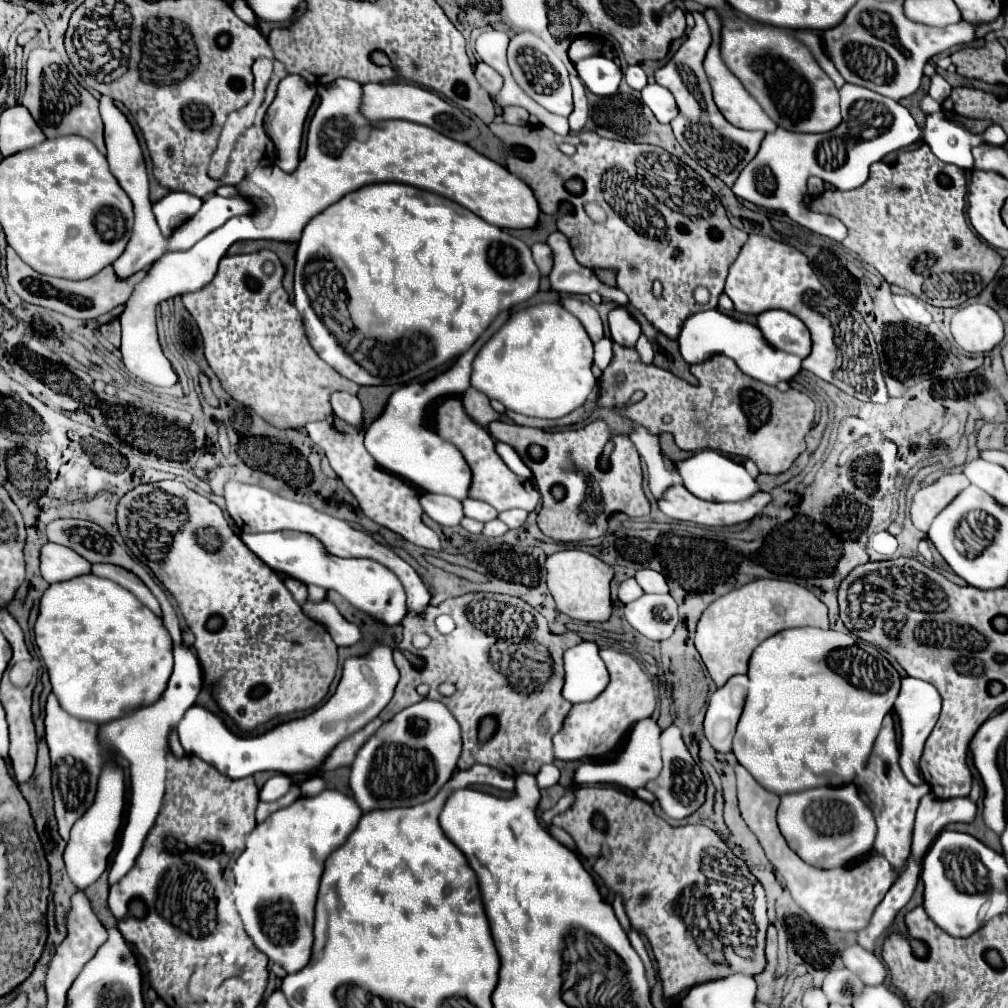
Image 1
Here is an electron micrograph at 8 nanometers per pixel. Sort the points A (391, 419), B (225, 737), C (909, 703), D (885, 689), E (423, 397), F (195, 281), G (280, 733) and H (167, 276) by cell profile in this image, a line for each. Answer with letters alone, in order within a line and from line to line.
A E
B G
C
D
F H

